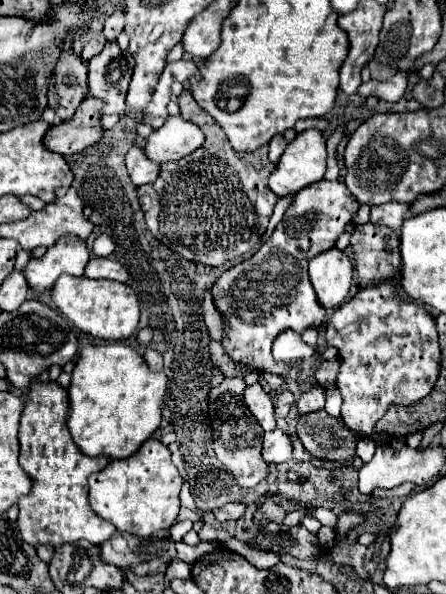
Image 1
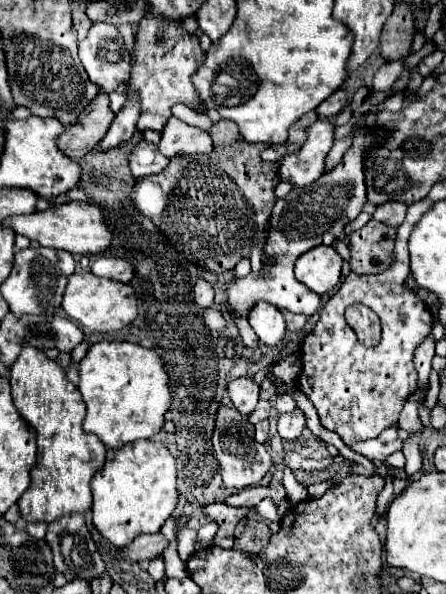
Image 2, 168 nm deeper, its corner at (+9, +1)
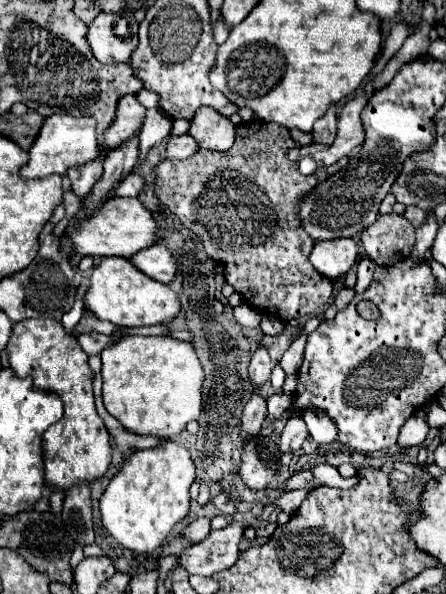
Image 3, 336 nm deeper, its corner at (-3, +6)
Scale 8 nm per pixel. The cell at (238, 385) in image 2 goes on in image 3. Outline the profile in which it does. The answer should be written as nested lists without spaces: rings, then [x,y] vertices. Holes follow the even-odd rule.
[[[266,348],[254,350],[250,366],[248,366],[248,372],[250,372],[250,384],[252,384],[252,388],[260,388],[260,386],[264,386],[270,380],[272,362],[270,362],[270,356],[268,356]]]

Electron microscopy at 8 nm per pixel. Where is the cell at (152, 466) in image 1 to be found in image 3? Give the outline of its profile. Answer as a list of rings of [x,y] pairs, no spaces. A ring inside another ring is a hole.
[[[164,440],[154,448],[138,450],[124,460],[120,472],[110,480],[100,498],[104,528],[128,550],[150,554],[160,548],[168,532],[190,512],[190,486],[196,466],[188,450],[176,440]]]

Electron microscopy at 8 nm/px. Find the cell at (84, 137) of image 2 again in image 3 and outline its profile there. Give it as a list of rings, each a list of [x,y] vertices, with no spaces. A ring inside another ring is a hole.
[[[122,96],[116,108],[116,120],[104,132],[104,150],[116,148],[120,142],[138,132],[144,122],[144,112],[146,108],[138,104],[136,96]]]

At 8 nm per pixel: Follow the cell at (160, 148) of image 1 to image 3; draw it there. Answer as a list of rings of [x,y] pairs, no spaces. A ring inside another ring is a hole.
[[[200,108],[190,120],[188,136],[196,140],[198,148],[224,152],[234,144],[236,126],[228,118],[220,116],[216,110]]]

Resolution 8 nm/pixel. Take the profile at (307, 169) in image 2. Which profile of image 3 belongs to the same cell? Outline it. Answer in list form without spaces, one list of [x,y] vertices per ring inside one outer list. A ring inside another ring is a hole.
[[[356,96],[354,100],[344,104],[344,108],[342,108],[342,112],[338,116],[336,140],[332,142],[332,146],[328,150],[322,150],[322,152],[314,154],[314,162],[318,166],[334,164],[340,156],[350,154],[358,144],[364,142],[364,130],[362,130],[362,122],[360,122],[360,112],[364,110],[366,104],[368,104],[366,96]]]

